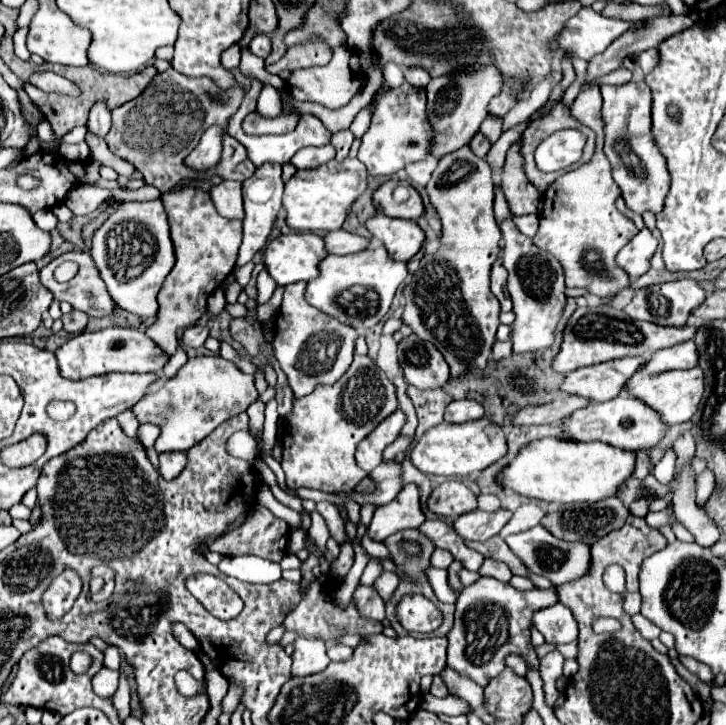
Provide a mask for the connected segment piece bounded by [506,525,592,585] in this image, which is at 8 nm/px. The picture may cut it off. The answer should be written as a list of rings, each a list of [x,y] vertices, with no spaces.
[[[536,525],[524,533],[518,535],[510,535],[506,537],[508,547],[526,563],[526,567],[538,575],[548,577],[554,585],[564,585],[570,581],[576,581],[580,577],[584,577],[590,571],[590,545],[586,543],[568,543],[562,541],[558,537],[554,537],[548,529],[544,529],[542,525]]]

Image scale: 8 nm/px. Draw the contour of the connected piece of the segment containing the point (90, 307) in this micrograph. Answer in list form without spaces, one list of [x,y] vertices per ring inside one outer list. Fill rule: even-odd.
[[[70,251],[56,257],[40,271],[40,283],[54,295],[54,299],[68,301],[74,309],[84,311],[92,317],[102,317],[104,313],[112,311],[112,299],[88,253]],[[64,261],[76,261],[80,267],[78,275],[68,283],[56,283],[54,269]]]

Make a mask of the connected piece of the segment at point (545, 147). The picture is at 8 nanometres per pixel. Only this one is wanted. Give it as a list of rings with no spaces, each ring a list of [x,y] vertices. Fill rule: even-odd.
[[[564,129],[550,135],[536,149],[536,165],[542,171],[560,171],[582,157],[582,149],[586,145],[586,135],[578,129]]]

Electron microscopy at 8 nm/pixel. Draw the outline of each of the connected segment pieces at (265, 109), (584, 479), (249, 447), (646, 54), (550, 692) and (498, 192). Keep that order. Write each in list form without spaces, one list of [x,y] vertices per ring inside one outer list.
[[[263,86],[259,95],[256,111],[265,117],[276,117],[281,112],[281,97],[273,86]]]
[[[546,437],[524,445],[518,455],[498,475],[496,483],[518,495],[540,499],[546,503],[584,503],[606,499],[616,493],[618,483],[626,481],[634,471],[634,453],[610,447],[606,443],[574,443]]]
[[[248,431],[234,433],[232,439],[228,441],[228,449],[232,451],[234,457],[242,457],[242,459],[252,461],[252,463],[258,461],[258,457],[256,457],[256,443],[254,443],[254,437]]]
[[[646,49],[638,55],[638,65],[644,75],[648,75],[654,69],[654,63],[658,63],[658,51],[656,49]]]
[[[558,649],[540,659],[540,675],[542,675],[542,681],[544,681],[546,703],[554,703],[558,699],[556,681],[564,675],[562,665],[564,665],[564,657],[562,657],[562,653]]]
[[[496,185],[495,187],[495,198],[494,198],[494,213],[496,213],[496,221],[500,223],[504,217],[508,217],[508,203],[504,199],[502,189]]]

